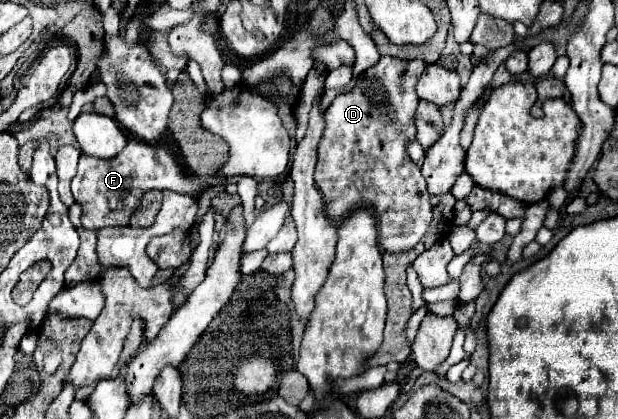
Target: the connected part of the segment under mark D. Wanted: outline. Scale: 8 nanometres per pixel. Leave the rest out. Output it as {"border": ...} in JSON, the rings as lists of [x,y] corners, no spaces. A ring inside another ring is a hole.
{"border":[[[381,57],[379,63],[367,69],[355,83],[353,91],[341,93],[327,107],[327,129],[319,143],[319,161],[315,171],[315,185],[323,195],[327,217],[335,223],[341,223],[357,209],[369,209],[377,217],[377,241],[383,251],[399,253],[413,249],[425,235],[433,213],[429,205],[429,193],[421,169],[409,159],[405,143],[415,139],[415,103],[419,97],[415,93],[417,77],[425,69],[425,61]]]}

